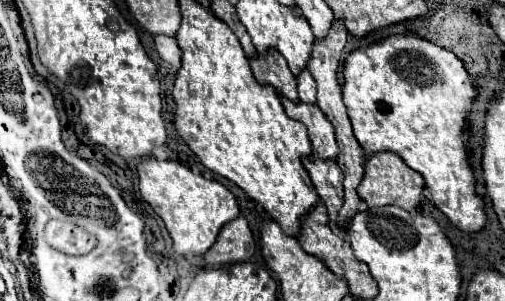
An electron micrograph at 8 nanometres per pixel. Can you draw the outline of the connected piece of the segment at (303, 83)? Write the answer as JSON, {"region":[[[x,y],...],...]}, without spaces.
{"region":[[[308,69],[298,75],[298,95],[302,103],[316,103],[316,83]]]}

